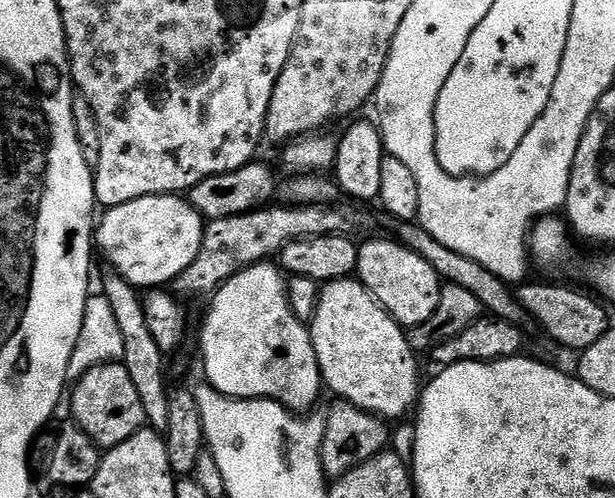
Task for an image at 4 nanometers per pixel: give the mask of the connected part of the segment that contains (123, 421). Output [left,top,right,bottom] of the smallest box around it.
[69,363,147,451]

